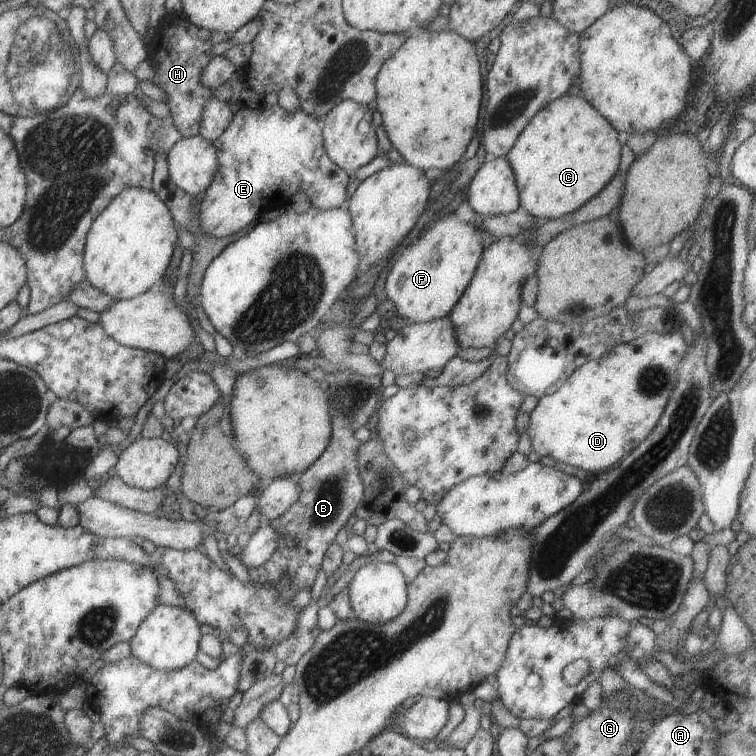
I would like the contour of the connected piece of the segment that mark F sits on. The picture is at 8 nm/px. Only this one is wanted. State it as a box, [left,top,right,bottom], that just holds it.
[383,212,483,322]

